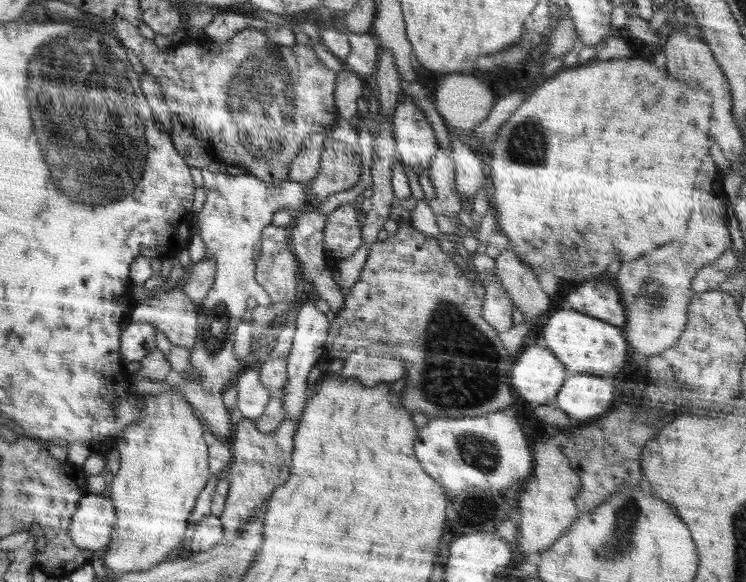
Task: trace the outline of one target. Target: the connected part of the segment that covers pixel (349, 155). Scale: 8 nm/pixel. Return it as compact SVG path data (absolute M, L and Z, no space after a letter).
M328 137L323 148L320 171L307 183L314 205L336 192L350 190L361 178L361 160L351 146Z

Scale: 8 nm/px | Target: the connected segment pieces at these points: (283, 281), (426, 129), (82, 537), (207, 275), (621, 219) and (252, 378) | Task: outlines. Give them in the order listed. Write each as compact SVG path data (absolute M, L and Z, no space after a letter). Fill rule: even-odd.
M270 224L262 229L255 279L272 303L292 303L296 300L296 286L302 272L289 240L285 227Z
M411 98L398 101L393 116L394 139L399 163L419 175L430 169L437 151L436 136L426 114Z
M87 493L78 503L71 518L69 535L72 542L91 551L107 548L117 523L116 511L104 494Z
M205 255L200 262L190 265L184 280L179 283L179 287L194 305L200 306L212 288L215 274L215 260Z
M632 58L632 60L608 60L608 62L596 62L590 66L582 66L576 70L566 70L560 72L558 76L550 78L538 88L538 94L532 94L528 100L524 100L514 112L512 116L506 120L506 123L498 130L494 144L492 144L492 153L488 160L488 172L490 181L485 187L491 206L496 209L496 218L500 224L502 234L508 237L511 246L516 254L525 260L525 264L530 262L552 272L558 278L564 280L572 280L572 278L592 278L590 276L590 264L584 264L590 254L590 244L606 254L612 254L612 260L620 260L628 262L632 258L644 256L648 252L657 249L658 246L673 242L686 232L686 225L690 218L690 204L692 204L692 190L694 190L694 178L696 172L702 164L702 158L708 156L710 146L714 144L714 140L708 136L708 124L710 124L710 114L712 114L712 104L710 104L710 96L704 88L694 86L694 82L682 82L670 76L668 70L660 70L656 68L652 62L644 60L644 58ZM572 242L580 242L580 246L576 246L576 252L572 248Z
M250 366L250 369L238 376L236 382L238 396L235 408L240 410L246 419L260 418L273 392L262 385L258 367Z

